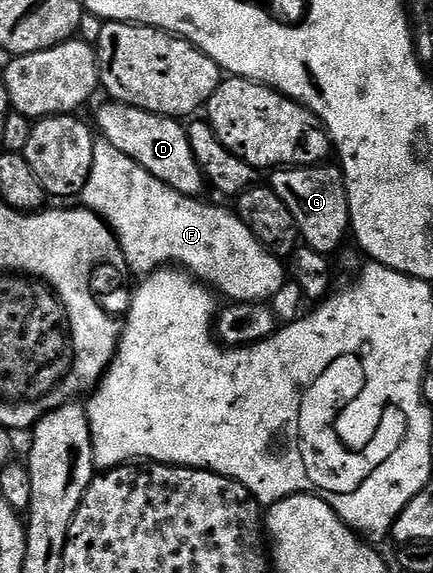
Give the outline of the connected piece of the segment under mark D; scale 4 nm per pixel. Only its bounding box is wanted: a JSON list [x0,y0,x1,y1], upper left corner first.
[98,102,203,196]

